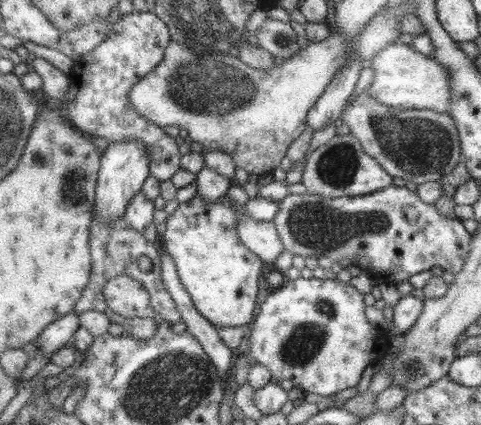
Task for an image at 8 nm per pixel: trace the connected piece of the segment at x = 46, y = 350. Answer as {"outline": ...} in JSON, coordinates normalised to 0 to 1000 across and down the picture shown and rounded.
{"outline":[[[135,736],[114,755],[102,760],[73,800],[77,821],[85,824],[98,845],[106,845],[106,833],[119,828],[127,814],[152,793],[154,781],[164,769],[162,746],[156,736]]]}

